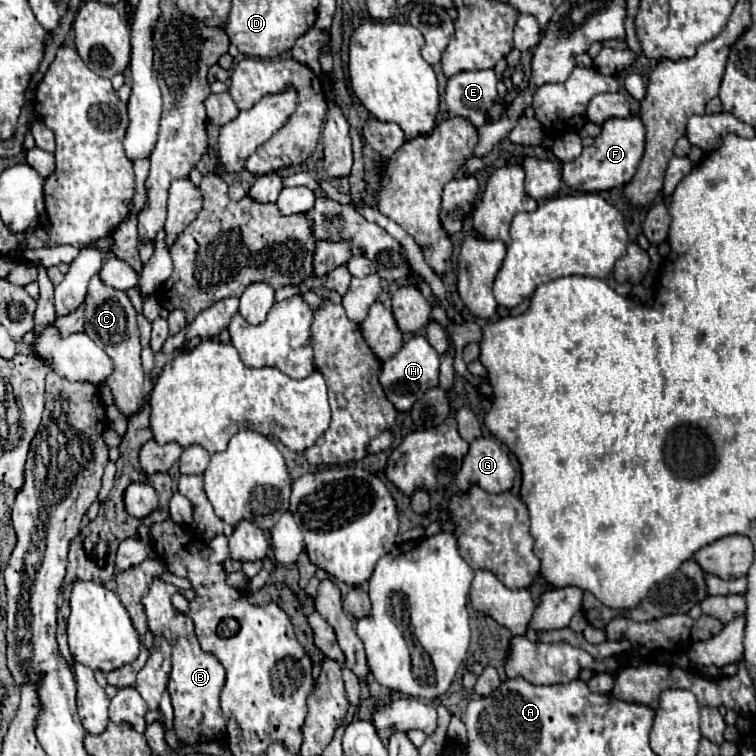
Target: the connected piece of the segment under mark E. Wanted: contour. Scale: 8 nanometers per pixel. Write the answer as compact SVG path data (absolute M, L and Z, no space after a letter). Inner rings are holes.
M494 70L462 72L448 80L446 106L450 116L462 116L476 128L486 124L488 110L498 100Z

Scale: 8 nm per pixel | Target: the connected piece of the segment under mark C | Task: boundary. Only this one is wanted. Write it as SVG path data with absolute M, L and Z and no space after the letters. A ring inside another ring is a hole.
M94 276L88 286L84 330L114 362L114 374L110 374L110 378L106 380L112 392L114 406L126 418L130 418L130 414L138 414L146 398L144 398L144 370L140 366L140 334L136 324L136 312L130 298L124 292L112 286L106 286L100 280L100 276Z

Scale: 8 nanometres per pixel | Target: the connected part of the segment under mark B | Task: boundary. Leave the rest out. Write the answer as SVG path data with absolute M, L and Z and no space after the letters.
M154 578L150 592L146 598L142 598L144 612L148 616L148 626L152 634L162 634L172 644L172 670L168 680L168 692L174 706L174 732L182 744L204 744L204 742L222 742L226 738L226 722L220 710L220 690L224 686L224 666L208 652L204 652L198 644L198 638L194 634L194 624L188 616L176 614L170 596L174 592L180 592L186 596L186 600L194 598L192 590L178 590L172 584L162 582L160 578Z

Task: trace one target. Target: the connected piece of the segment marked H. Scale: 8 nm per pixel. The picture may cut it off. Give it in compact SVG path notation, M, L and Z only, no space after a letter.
M412 336L400 352L396 352L392 358L384 360L382 372L380 372L380 386L386 394L386 398L394 404L396 410L410 410L412 404L422 398L422 394L434 386L438 386L438 366L440 356L438 352L428 344L424 336Z

